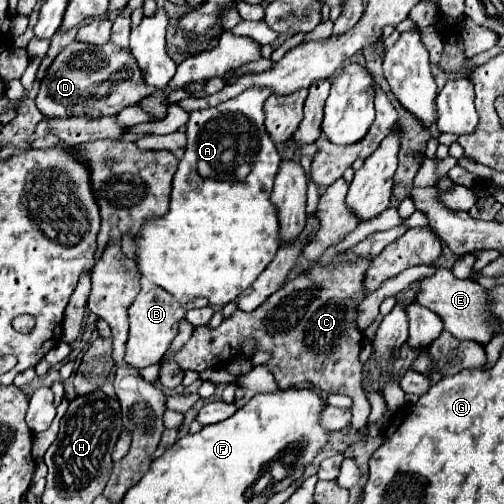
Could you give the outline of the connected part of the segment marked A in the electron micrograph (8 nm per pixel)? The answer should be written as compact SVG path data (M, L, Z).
M253 86L215 108L189 112L185 132L187 148L173 178L169 212L161 218L147 218L139 238L135 238L141 276L149 278L183 304L203 296L211 306L225 306L255 282L279 250L279 212L270 195L281 156L271 136L265 132L263 104L269 96L271 92L267 86Z

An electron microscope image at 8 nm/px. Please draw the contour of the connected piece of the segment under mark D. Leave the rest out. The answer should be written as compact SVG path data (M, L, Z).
M75 40L57 54L53 64L45 72L45 78L39 84L35 104L47 118L101 118L115 116L117 112L121 112L127 106L133 106L135 102L139 102L139 98L145 98L151 92L153 88L143 86L141 70L129 50L121 50L111 42L95 46Z

